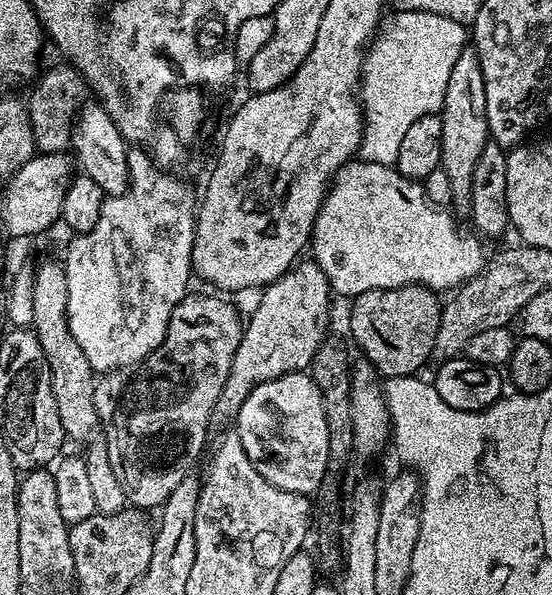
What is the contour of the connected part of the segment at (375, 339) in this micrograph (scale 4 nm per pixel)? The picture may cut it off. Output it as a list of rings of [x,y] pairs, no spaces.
[[[407,284],[404,288],[365,290],[365,294],[354,297],[350,304],[351,336],[355,339],[356,346],[363,351],[362,359],[372,364],[380,377],[414,376],[427,359],[429,361],[432,359],[441,311],[441,300],[436,293],[421,288],[417,284]]]

